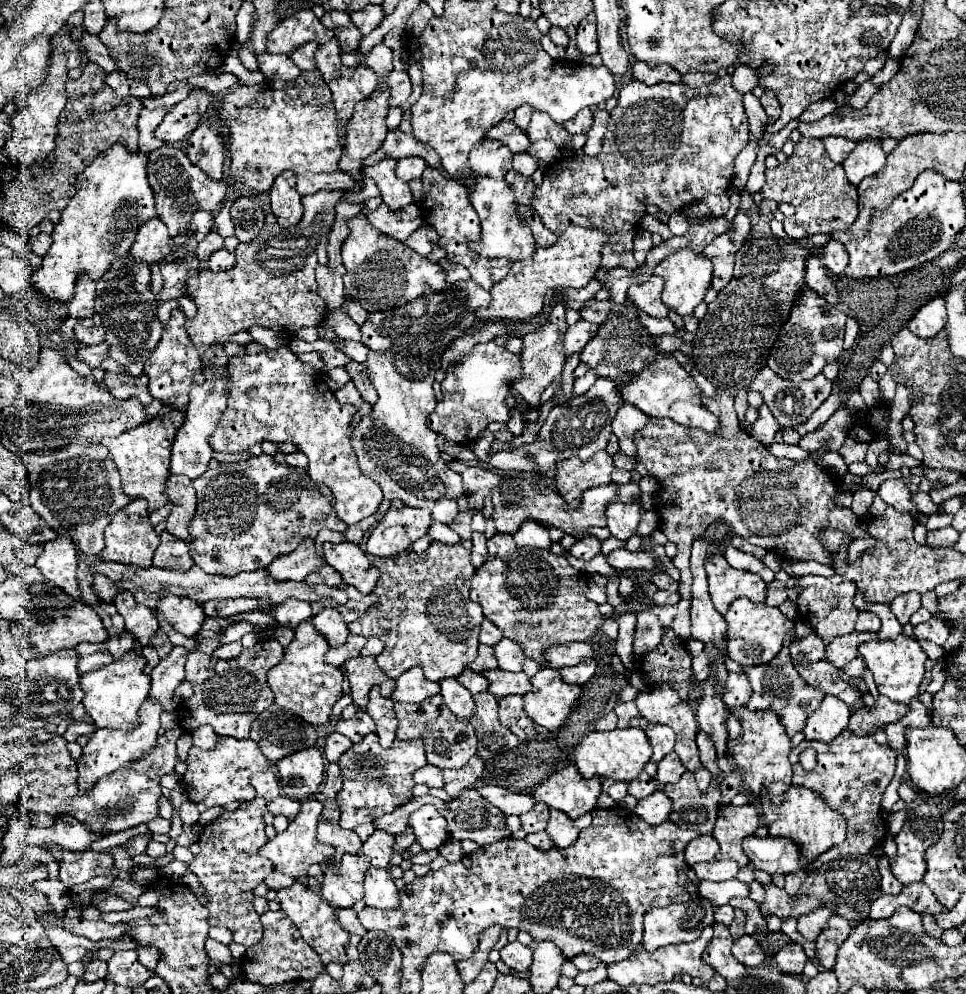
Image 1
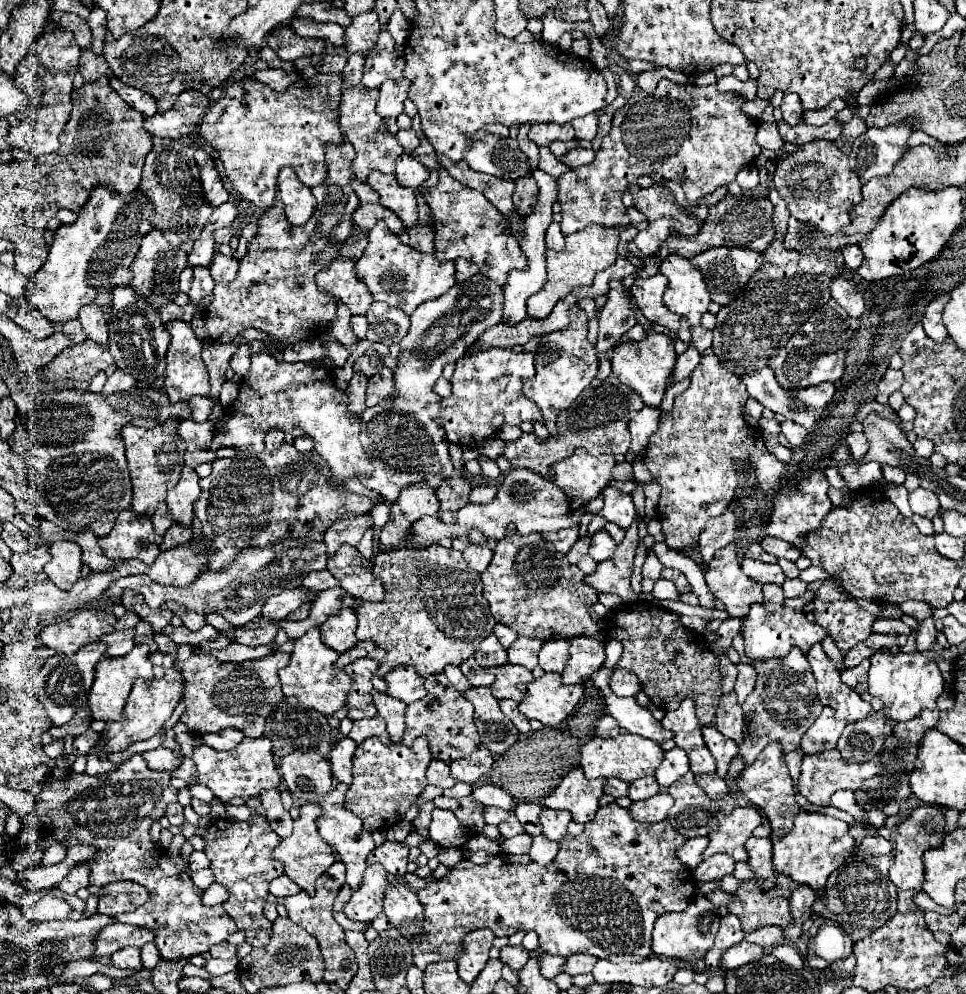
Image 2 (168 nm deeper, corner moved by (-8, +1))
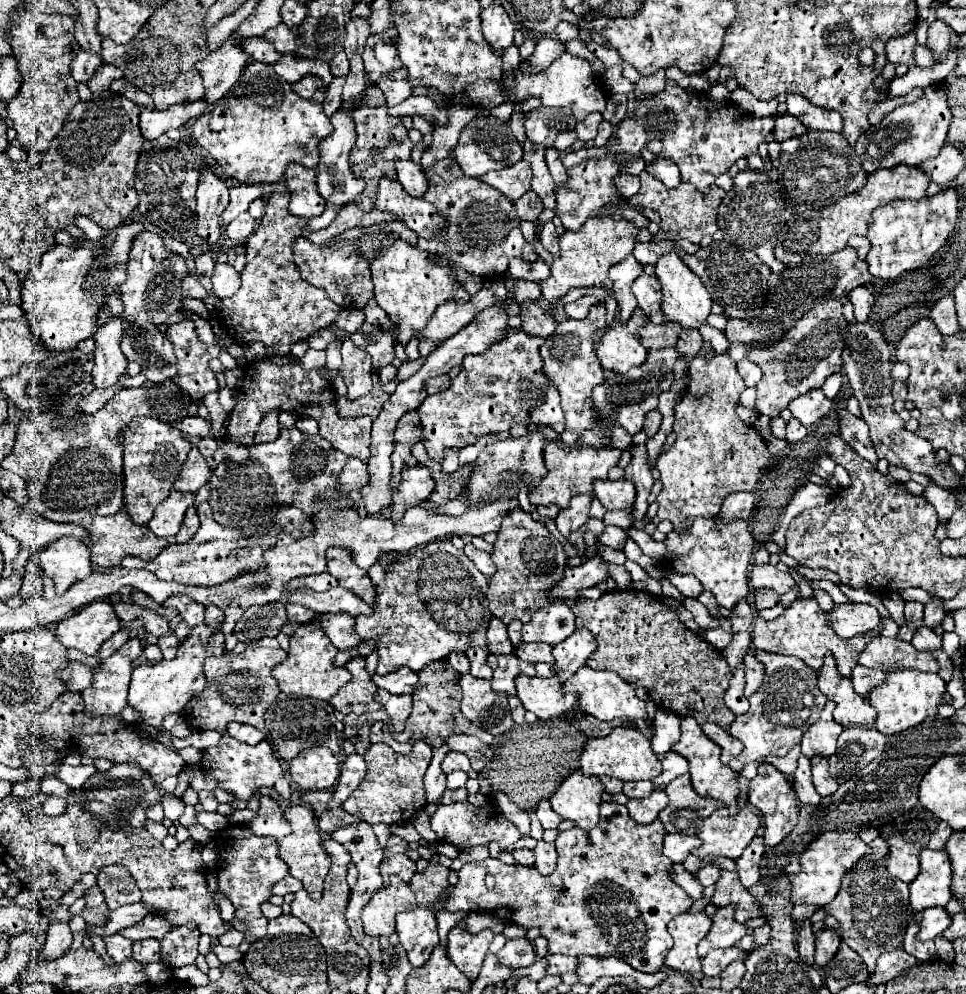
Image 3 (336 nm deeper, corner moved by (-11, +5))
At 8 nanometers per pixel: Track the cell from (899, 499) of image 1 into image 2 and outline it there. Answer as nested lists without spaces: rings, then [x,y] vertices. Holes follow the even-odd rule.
[[[919,487],[919,489],[915,489],[915,491],[909,493],[909,503],[911,503],[913,513],[923,515],[927,519],[933,519],[941,511],[937,495],[933,491],[923,489],[923,487]]]

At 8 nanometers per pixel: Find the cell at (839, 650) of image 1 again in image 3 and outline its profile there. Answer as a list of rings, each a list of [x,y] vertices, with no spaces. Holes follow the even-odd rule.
[[[874,637],[864,647],[858,663],[864,667],[874,667],[886,671],[892,665],[898,667],[914,667],[920,671],[938,671],[938,663],[930,653],[914,649],[910,643],[888,637]]]

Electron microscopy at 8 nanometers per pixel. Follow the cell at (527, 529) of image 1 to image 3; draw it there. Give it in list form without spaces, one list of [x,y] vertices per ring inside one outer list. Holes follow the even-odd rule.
[[[576,495],[570,499],[570,507],[562,509],[556,517],[556,529],[566,539],[570,531],[578,531],[588,521],[588,509],[590,509],[590,495]]]

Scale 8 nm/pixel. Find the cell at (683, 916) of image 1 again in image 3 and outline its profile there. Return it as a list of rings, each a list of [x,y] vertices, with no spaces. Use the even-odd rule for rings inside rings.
[[[704,911],[700,913],[682,913],[676,915],[668,923],[668,933],[674,939],[674,947],[668,951],[664,963],[670,969],[676,969],[680,973],[700,973],[702,961],[696,953],[696,947],[700,939],[710,931],[710,915]]]

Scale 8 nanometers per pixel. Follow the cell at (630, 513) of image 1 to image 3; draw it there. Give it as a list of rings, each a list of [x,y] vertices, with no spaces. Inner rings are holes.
[[[596,481],[594,483],[594,495],[600,499],[600,503],[608,509],[608,511],[616,511],[616,509],[630,509],[634,505],[636,499],[636,491],[634,485],[624,481]]]

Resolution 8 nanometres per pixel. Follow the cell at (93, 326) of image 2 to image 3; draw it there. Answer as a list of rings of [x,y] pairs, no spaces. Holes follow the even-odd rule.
[[[110,317],[108,323],[92,335],[96,341],[92,383],[96,387],[110,387],[126,373],[126,357],[120,351],[120,337],[122,323],[118,317]]]

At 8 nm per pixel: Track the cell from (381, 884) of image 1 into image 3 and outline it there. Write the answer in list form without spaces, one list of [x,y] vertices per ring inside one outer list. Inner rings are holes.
[[[422,905],[400,913],[396,917],[396,931],[400,935],[400,943],[406,947],[412,967],[422,967],[430,959],[432,949],[440,943],[434,911]]]

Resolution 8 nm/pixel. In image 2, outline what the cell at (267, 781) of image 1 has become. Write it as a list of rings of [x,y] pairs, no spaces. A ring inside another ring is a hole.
[[[271,789],[271,791],[263,791],[261,795],[261,805],[265,807],[265,817],[271,823],[271,829],[279,835],[279,837],[287,837],[293,831],[293,819],[291,815],[283,809],[281,799],[279,799],[279,791]]]

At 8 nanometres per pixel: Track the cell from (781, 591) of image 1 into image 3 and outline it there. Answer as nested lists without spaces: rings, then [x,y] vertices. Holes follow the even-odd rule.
[[[762,589],[762,591],[756,591],[754,605],[756,605],[756,609],[766,609],[766,607],[774,607],[778,603],[778,599],[780,599],[780,595],[776,591]]]

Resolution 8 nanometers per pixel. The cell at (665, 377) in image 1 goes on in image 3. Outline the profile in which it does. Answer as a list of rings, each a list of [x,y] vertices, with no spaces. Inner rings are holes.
[[[638,307],[630,321],[620,323],[612,321],[610,329],[598,339],[598,359],[600,365],[614,373],[626,373],[634,367],[640,367],[648,359],[648,349],[638,343],[638,327],[646,323],[646,315]]]

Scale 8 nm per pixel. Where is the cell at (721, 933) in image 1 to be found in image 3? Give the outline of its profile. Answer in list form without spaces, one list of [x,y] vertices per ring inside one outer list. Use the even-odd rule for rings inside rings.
[[[722,907],[712,915],[712,929],[698,945],[698,955],[704,957],[708,951],[718,947],[732,947],[746,935],[746,925],[734,919],[734,911],[730,907]]]

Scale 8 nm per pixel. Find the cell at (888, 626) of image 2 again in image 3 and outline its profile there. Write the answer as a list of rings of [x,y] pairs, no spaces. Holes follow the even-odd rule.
[[[920,627],[914,637],[912,637],[912,645],[918,651],[926,651],[926,649],[940,649],[942,647],[942,637],[936,635],[932,629],[928,627]]]

